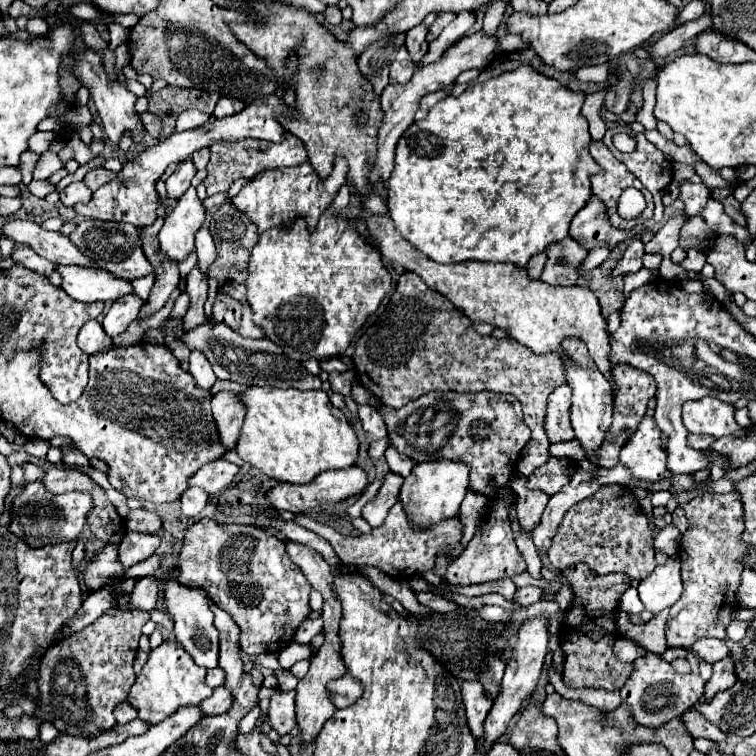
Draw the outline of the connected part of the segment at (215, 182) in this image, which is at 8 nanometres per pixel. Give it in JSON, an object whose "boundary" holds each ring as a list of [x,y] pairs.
{"boundary":[[[287,134],[283,142],[255,142],[251,138],[245,138],[243,142],[215,142],[211,148],[211,158],[207,164],[207,178],[203,180],[207,188],[207,196],[213,196],[217,192],[227,192],[229,186],[237,178],[253,178],[265,170],[273,168],[285,168],[285,166],[299,166],[307,160],[307,150],[299,138]]]}

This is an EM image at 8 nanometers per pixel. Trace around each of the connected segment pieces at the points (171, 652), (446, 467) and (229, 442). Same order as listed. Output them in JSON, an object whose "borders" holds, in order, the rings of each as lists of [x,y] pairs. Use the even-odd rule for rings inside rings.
{"borders":[[[[163,642],[155,650],[151,650],[147,664],[137,676],[135,684],[129,692],[129,702],[137,708],[139,718],[153,724],[169,718],[179,710],[179,706],[197,706],[201,704],[213,690],[205,684],[205,668],[199,668],[193,658],[175,642]]],[[[435,460],[435,462],[423,462],[413,468],[413,472],[405,478],[401,486],[401,504],[403,510],[415,530],[425,530],[427,526],[439,524],[447,518],[455,518],[459,512],[459,506],[469,490],[469,468],[463,462],[451,462],[451,460]]],[[[219,392],[211,398],[211,408],[221,444],[225,446],[225,450],[233,450],[243,424],[243,404],[239,402],[235,392]]]]}

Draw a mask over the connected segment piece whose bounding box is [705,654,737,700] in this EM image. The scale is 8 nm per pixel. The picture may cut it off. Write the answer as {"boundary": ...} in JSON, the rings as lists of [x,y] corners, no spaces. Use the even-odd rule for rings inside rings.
{"boundary":[[[725,656],[713,664],[713,676],[705,684],[705,700],[711,700],[719,690],[727,690],[737,682],[735,678],[735,662],[733,656]]]}

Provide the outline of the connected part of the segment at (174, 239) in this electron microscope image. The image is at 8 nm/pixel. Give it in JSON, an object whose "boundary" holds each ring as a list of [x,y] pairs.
{"boundary":[[[191,186],[171,214],[165,216],[165,224],[159,230],[159,246],[171,262],[181,262],[195,252],[195,232],[205,220],[205,210]]]}

